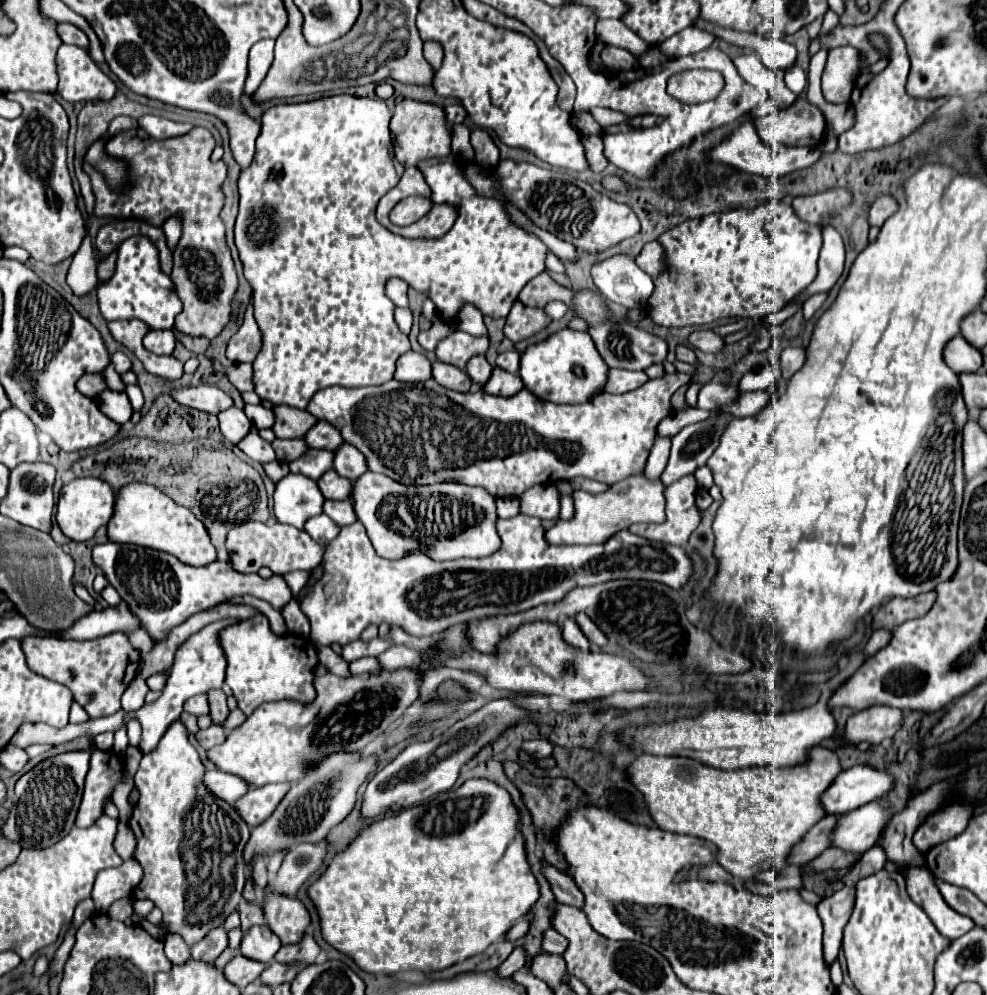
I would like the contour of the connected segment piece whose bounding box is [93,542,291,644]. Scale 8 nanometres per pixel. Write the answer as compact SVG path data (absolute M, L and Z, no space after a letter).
M99 544L93 548L93 562L99 566L109 584L119 592L127 608L137 616L141 628L153 642L163 642L169 632L181 626L189 616L221 604L227 598L253 594L267 600L275 610L281 610L291 600L291 588L283 576L271 576L269 580L257 574L237 574L229 564L211 562L205 566L189 566L175 556L135 544Z

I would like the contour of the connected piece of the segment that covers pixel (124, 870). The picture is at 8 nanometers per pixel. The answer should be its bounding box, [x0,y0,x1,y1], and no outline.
[91,860,143,914]

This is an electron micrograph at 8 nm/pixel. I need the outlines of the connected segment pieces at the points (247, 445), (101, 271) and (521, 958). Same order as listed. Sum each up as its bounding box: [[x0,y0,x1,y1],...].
[[237,428,275,464],[97,252,117,282],[497,948,525,978]]

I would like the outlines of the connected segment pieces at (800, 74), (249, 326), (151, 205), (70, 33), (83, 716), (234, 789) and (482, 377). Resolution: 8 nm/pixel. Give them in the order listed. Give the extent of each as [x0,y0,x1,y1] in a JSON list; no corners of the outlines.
[[785,66,807,96],[227,304,261,362],[83,126,239,340],[57,22,89,48],[69,700,89,724],[203,770,249,804],[467,356,491,386]]

